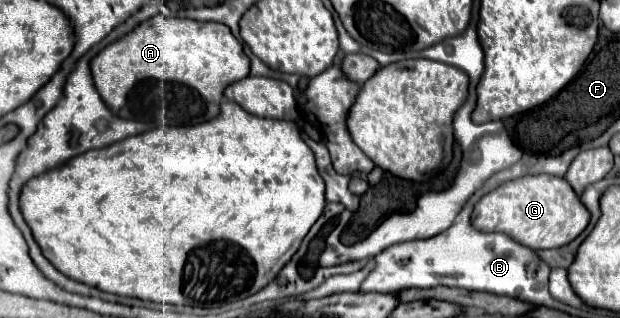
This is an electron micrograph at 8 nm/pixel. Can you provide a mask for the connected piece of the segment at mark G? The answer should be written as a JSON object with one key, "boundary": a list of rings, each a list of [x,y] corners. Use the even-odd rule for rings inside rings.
{"boundary":[[[551,174],[523,176],[501,184],[477,202],[471,216],[475,228],[483,232],[509,234],[513,240],[533,250],[559,248],[569,244],[587,228],[589,218],[591,214],[575,190],[567,184],[567,180]]]}

